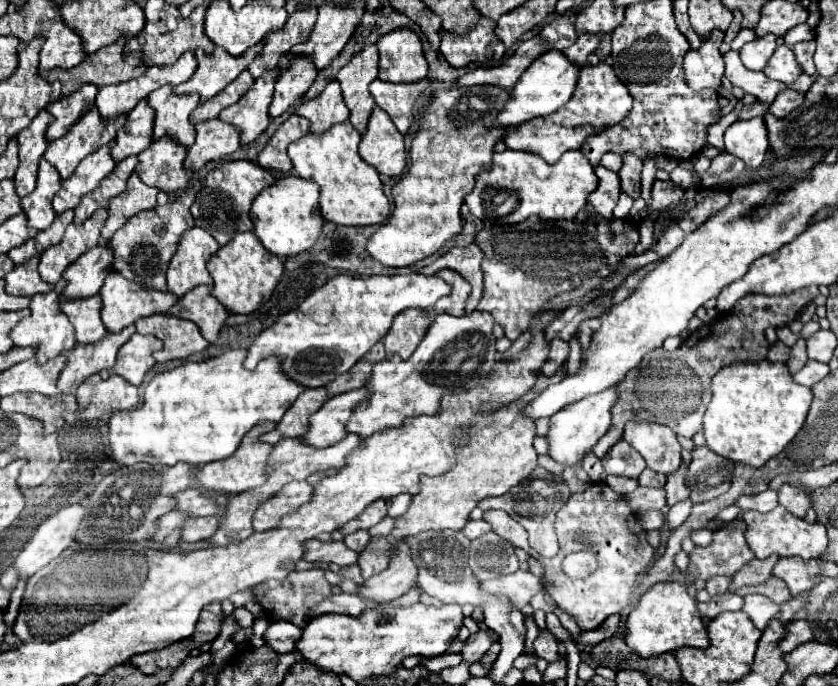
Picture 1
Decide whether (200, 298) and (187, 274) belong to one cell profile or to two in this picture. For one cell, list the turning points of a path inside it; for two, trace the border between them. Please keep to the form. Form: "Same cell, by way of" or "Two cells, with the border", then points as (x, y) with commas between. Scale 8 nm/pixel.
Two cells, with the border (179, 299), (182, 298), (184, 294), (187, 294), (190, 290), (193, 290), (198, 286), (211, 286)

